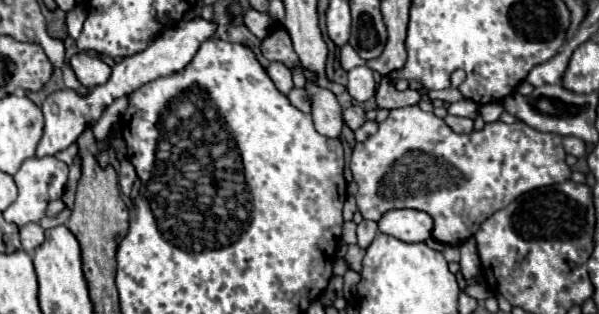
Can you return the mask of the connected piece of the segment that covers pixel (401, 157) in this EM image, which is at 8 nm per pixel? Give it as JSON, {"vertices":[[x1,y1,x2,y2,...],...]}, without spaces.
{"vertices":[[417,105,399,107,379,123,379,131,367,141,357,143,351,157,351,173,357,183,357,209,363,219,379,221,391,209,417,209,433,217,433,237,447,245,461,245,475,235,479,225,491,213,507,207,519,195,547,185,563,183,571,177,565,163,565,149,561,137,555,133,537,131,525,123,487,123,481,131,459,135,451,131,443,119,421,111]]}

